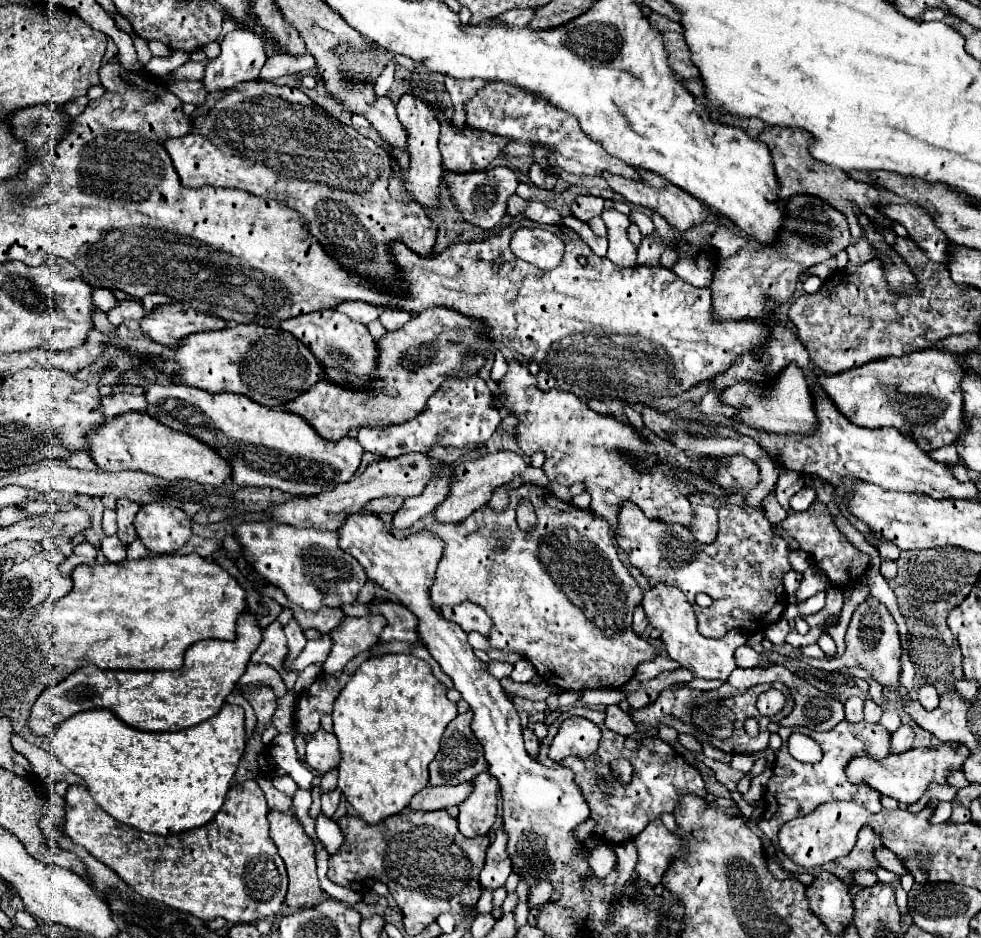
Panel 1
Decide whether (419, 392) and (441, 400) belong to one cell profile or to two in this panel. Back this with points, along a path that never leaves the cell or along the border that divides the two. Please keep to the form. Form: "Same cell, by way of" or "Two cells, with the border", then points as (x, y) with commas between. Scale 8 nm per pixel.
Two cells, with the border (377, 427), (405, 423), (414, 419), (424, 410), (430, 397), (442, 387), (445, 381), (466, 380), (469, 379), (469, 376), (478, 374)

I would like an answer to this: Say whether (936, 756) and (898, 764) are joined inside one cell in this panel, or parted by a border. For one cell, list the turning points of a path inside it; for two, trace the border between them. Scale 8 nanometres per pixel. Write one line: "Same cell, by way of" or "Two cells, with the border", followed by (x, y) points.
Same cell, by way of (917, 763)

